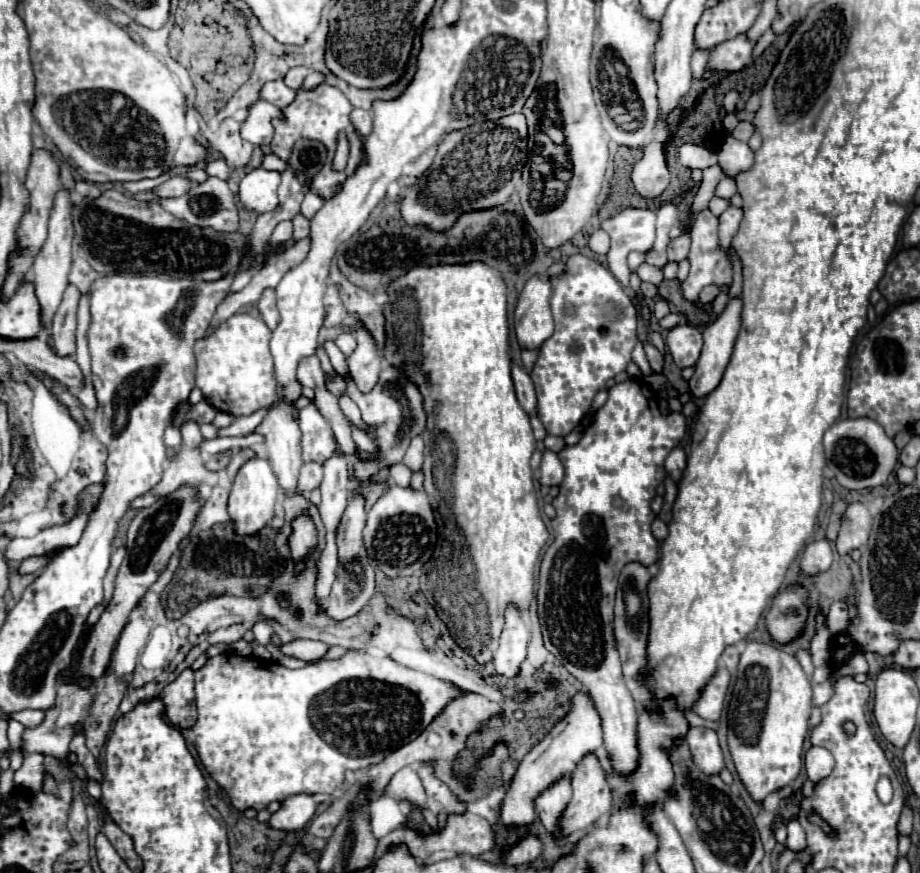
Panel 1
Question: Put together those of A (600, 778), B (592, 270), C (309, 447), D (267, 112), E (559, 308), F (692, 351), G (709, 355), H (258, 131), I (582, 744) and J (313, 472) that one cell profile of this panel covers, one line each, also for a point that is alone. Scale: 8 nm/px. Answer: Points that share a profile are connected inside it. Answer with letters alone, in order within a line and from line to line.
A
B E
C
D H
F
G
I
J

